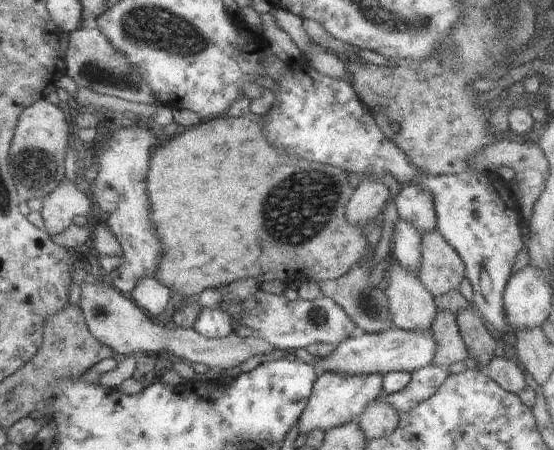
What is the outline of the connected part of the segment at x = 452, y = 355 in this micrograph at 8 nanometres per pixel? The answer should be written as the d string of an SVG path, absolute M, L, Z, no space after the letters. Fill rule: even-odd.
M438 311L431 329L437 357L430 364L448 370L453 363L465 361L469 356L467 346L459 333L456 317L451 312Z

